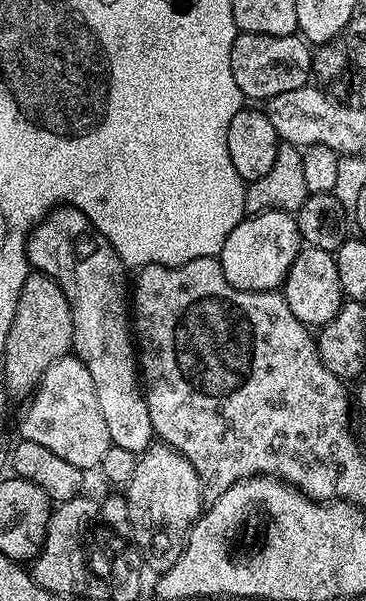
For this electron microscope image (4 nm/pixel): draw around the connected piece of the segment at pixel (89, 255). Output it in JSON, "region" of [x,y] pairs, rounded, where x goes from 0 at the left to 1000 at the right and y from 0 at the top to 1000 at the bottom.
{"region":[[[180,338],[142,348],[77,388],[85,389],[71,389],[68,394],[71,439],[87,449],[142,461],[167,478],[178,498],[189,498],[199,524],[194,579],[202,592],[213,594],[221,604],[232,604],[246,627],[254,629],[254,646],[265,649],[265,671],[276,677],[287,710],[298,710],[303,739],[342,744],[342,750],[363,750],[374,757],[396,752],[426,732],[426,725],[418,717],[418,697],[407,697],[396,647],[385,639],[385,616],[374,606],[374,581],[363,572],[363,534],[352,526],[352,461],[336,456],[336,434],[320,424],[320,418],[309,418],[298,398],[265,386],[246,364],[219,348]]]}

